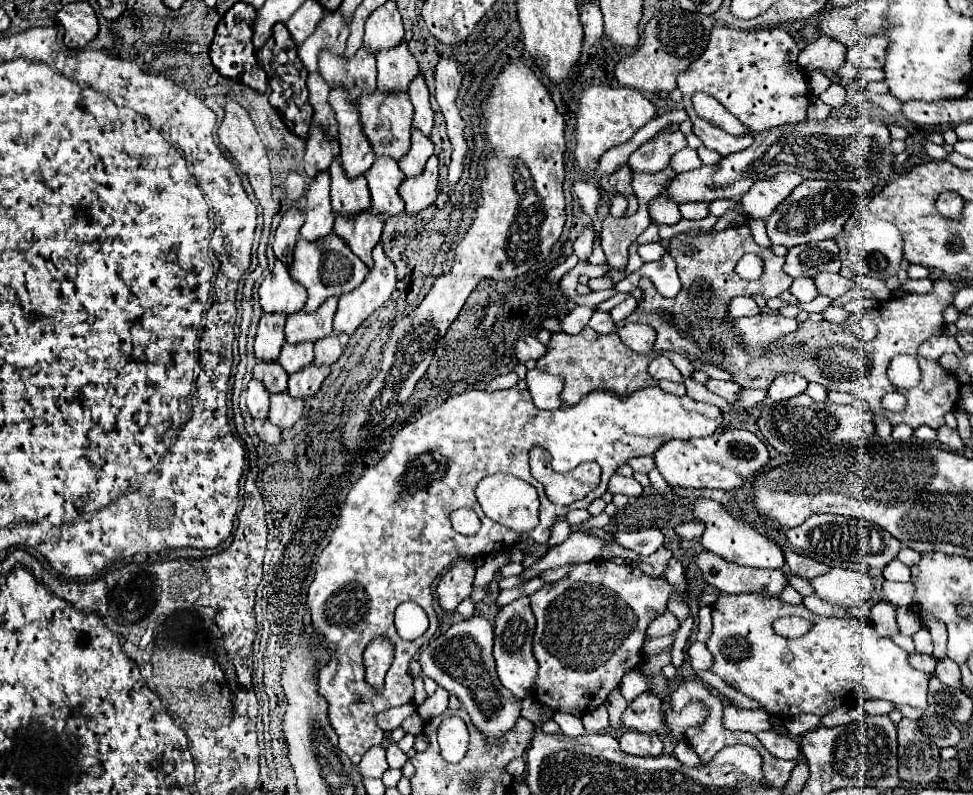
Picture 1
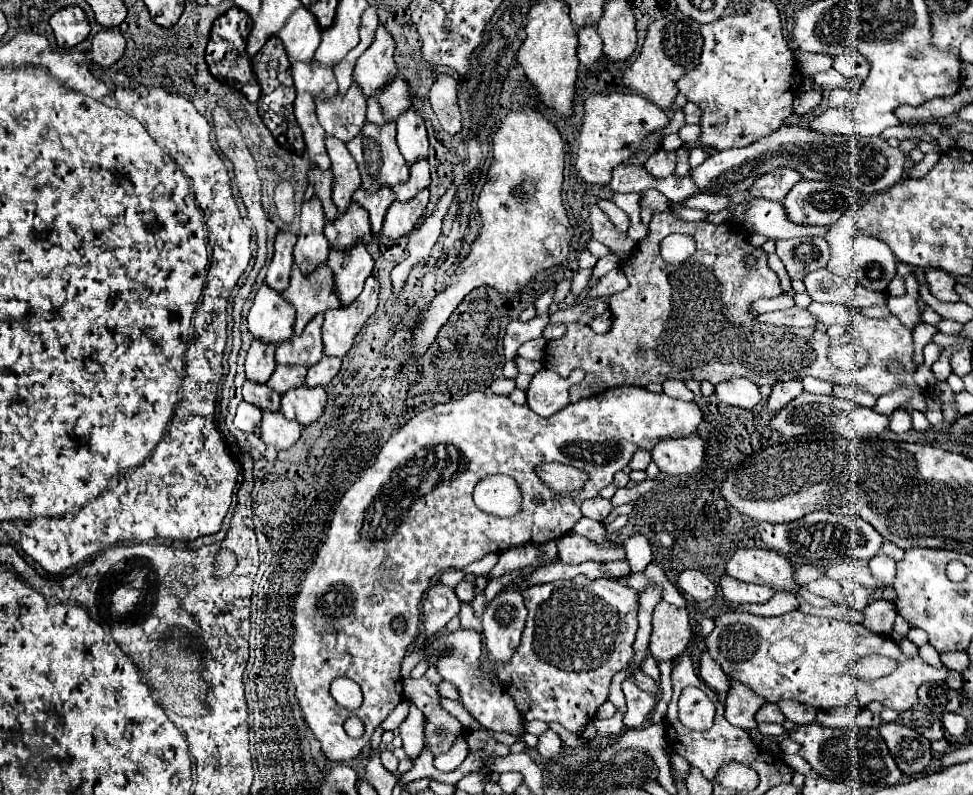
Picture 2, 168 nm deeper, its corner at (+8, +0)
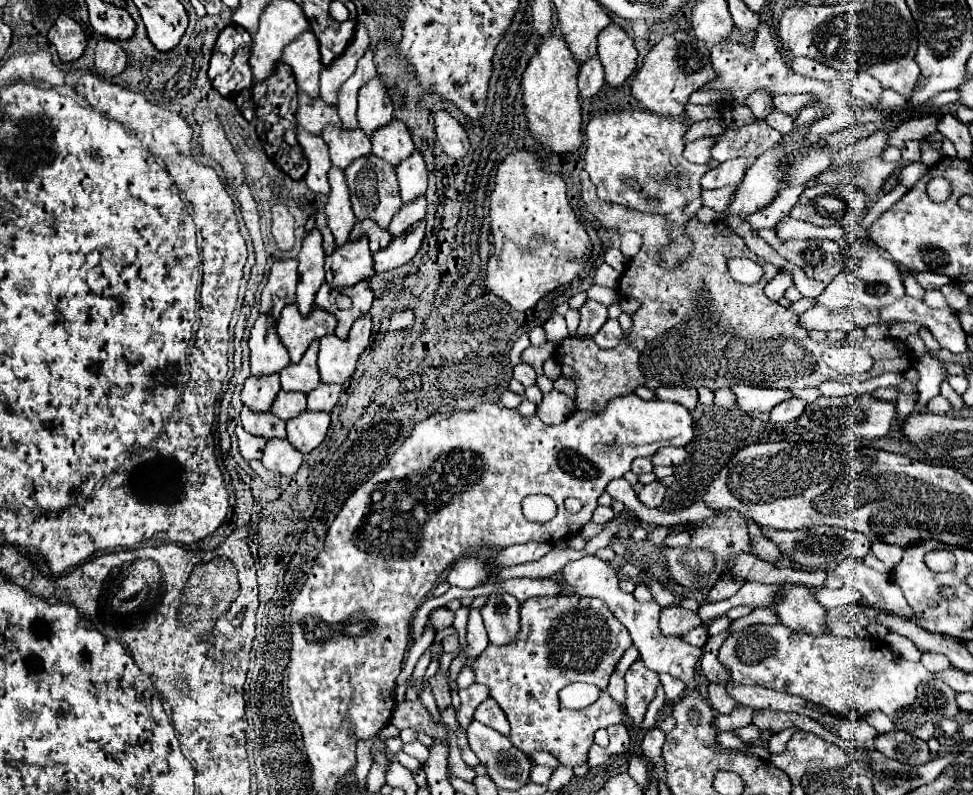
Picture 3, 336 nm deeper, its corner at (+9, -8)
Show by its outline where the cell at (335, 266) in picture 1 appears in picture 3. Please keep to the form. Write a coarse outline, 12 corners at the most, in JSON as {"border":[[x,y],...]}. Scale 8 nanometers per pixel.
{"border":[[290,303],[278,319],[278,335],[292,363],[310,341],[334,333],[336,317],[314,305],[308,315]]}

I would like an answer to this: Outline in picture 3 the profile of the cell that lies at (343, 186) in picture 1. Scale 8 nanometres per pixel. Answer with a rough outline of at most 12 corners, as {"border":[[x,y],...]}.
{"border":[[368,239],[346,241],[326,255],[334,289],[374,275]]}

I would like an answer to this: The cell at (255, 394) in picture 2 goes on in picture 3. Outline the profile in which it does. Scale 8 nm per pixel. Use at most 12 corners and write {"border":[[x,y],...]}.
{"border":[[242,407],[248,433],[266,439],[286,437],[286,423],[270,411]]}

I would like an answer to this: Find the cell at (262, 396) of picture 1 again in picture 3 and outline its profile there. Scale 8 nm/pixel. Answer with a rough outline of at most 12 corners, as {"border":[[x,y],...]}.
{"border":[[236,425],[240,453],[244,459],[262,457],[264,437]]}

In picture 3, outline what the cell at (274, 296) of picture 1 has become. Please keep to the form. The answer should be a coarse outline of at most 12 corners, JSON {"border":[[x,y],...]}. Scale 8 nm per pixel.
{"border":[[260,313],[250,331],[252,375],[290,363],[276,319]]}

